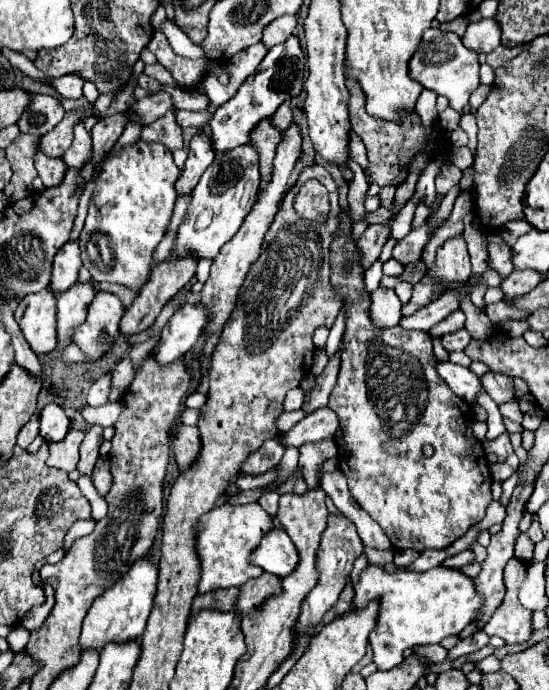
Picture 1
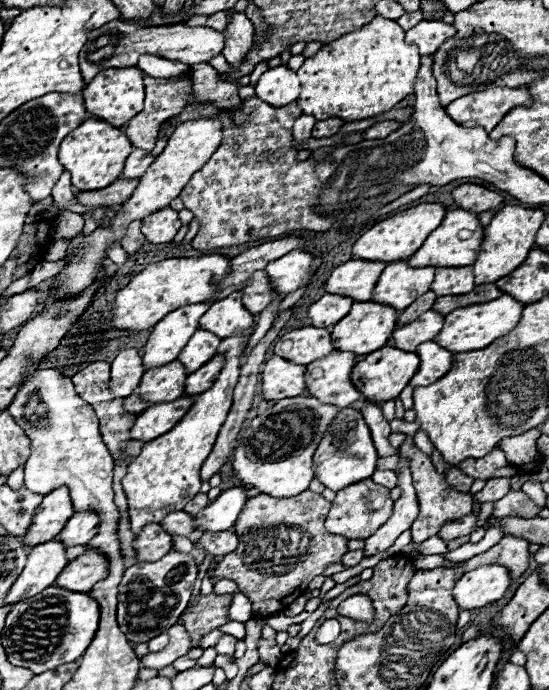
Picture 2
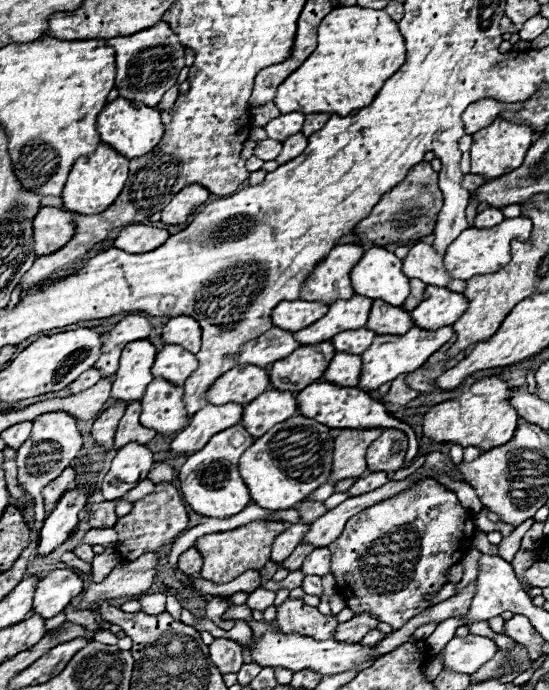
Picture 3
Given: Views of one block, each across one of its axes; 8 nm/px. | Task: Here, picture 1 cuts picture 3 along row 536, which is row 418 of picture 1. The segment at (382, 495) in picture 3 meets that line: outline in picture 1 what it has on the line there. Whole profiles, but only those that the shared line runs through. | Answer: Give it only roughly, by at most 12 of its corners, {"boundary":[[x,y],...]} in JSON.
{"boundary":[[330,408],[304,416],[280,442],[286,448],[334,438],[338,416]]}

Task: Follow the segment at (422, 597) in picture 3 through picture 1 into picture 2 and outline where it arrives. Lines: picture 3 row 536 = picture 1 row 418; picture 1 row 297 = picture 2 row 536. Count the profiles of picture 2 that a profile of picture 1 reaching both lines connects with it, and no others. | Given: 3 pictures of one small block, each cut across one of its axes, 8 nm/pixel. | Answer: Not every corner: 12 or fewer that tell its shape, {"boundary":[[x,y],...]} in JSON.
{"boundary":[[370,478],[338,490],[326,530],[372,536],[392,514],[390,490]]}

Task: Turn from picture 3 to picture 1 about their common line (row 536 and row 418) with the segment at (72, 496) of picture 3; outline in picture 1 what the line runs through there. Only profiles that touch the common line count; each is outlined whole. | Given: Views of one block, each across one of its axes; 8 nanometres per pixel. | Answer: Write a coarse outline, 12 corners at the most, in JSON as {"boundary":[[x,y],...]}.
{"boundary":[[58,404],[40,414],[40,436],[58,442],[70,430],[70,420]]}

